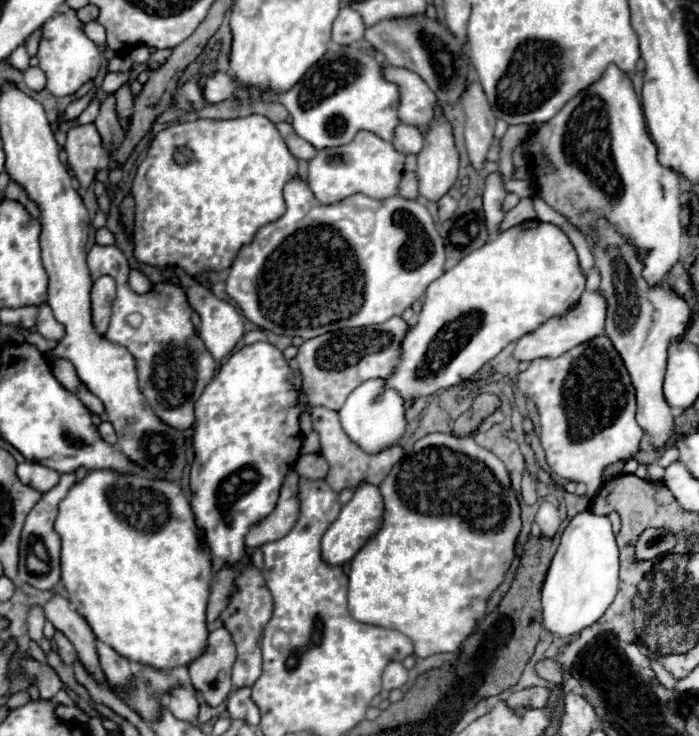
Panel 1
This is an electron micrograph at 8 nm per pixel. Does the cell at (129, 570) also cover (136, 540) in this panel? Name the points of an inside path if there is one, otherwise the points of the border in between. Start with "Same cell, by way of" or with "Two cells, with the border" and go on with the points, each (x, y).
Same cell, by way of (133, 556)

